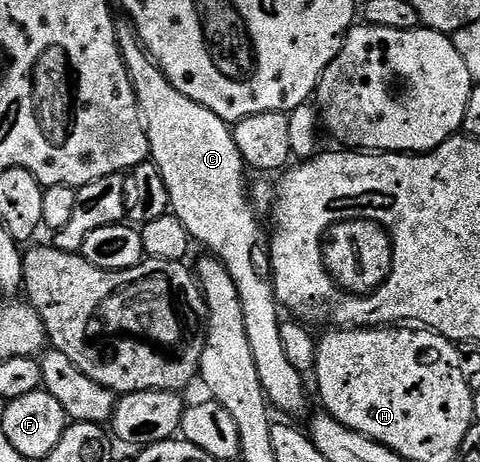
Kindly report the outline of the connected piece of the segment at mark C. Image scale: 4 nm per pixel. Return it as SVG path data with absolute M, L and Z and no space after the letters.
M130 21L115 22L115 38L123 56L129 79L147 124L150 160L165 179L165 191L169 195L170 212L185 227L192 242L201 244L218 258L233 275L237 283L237 295L241 299L241 311L245 315L245 335L249 335L249 347L253 350L253 363L257 363L257 375L261 375L261 387L268 402L283 413L303 413L307 409L307 385L304 374L289 363L285 347L281 343L283 321L281 306L275 298L275 286L266 276L259 274L255 266L255 248L259 245L259 221L255 209L247 198L247 177L243 156L237 151L232 126L221 120L209 107L193 103L155 64Z

